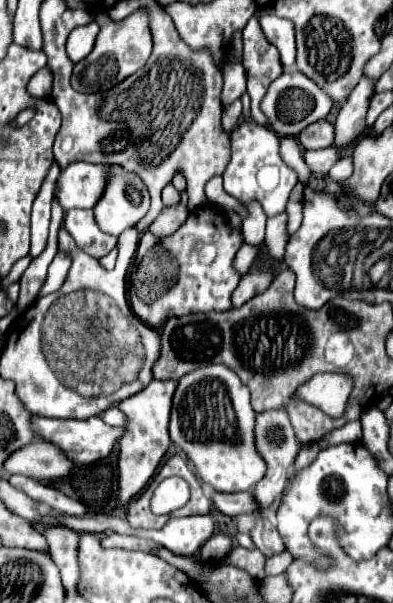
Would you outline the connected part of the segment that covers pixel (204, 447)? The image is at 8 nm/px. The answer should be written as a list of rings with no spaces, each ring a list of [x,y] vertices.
[[[208,365],[208,367],[196,369],[180,379],[178,389],[174,393],[174,401],[172,401],[170,437],[180,449],[184,449],[188,453],[190,461],[198,469],[200,479],[204,483],[208,483],[214,491],[220,491],[220,493],[248,491],[266,475],[266,463],[260,457],[260,453],[256,451],[256,443],[254,443],[254,435],[252,435],[254,423],[256,423],[256,411],[250,405],[250,391],[238,379],[238,375],[232,373],[228,367]]]

